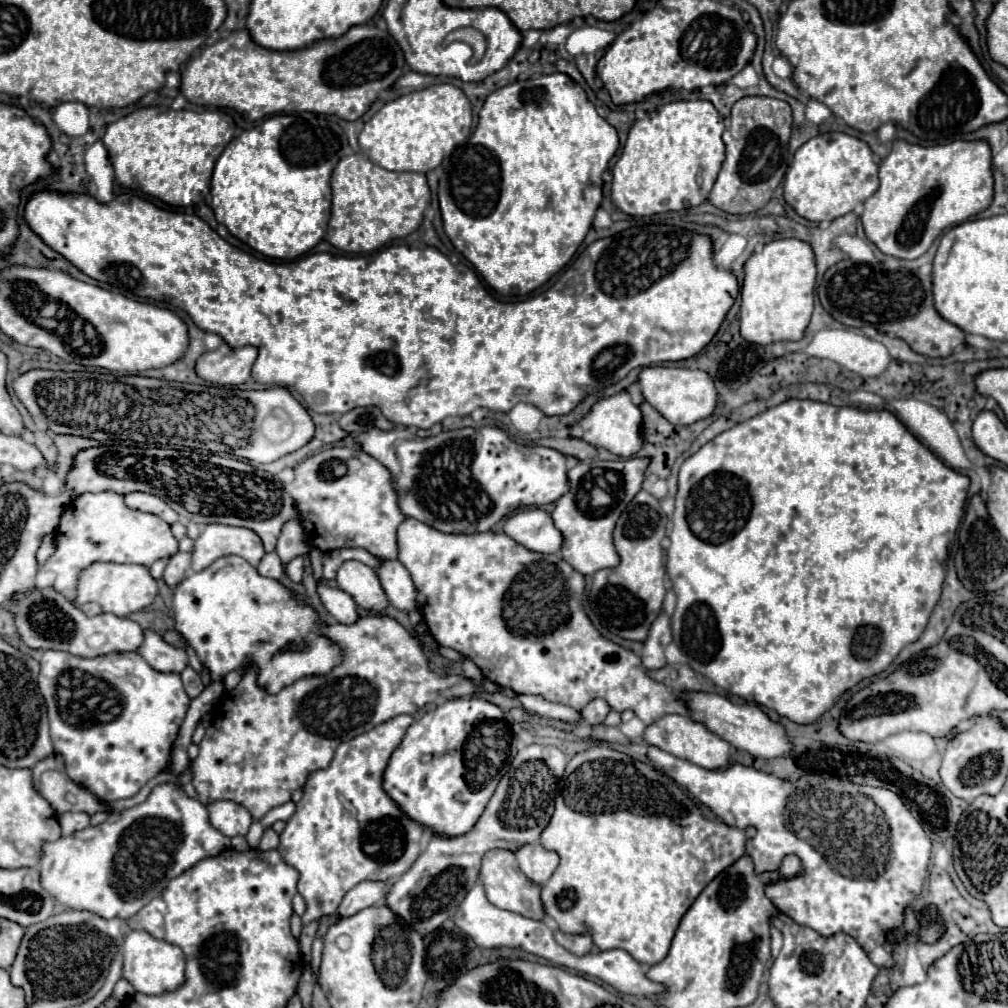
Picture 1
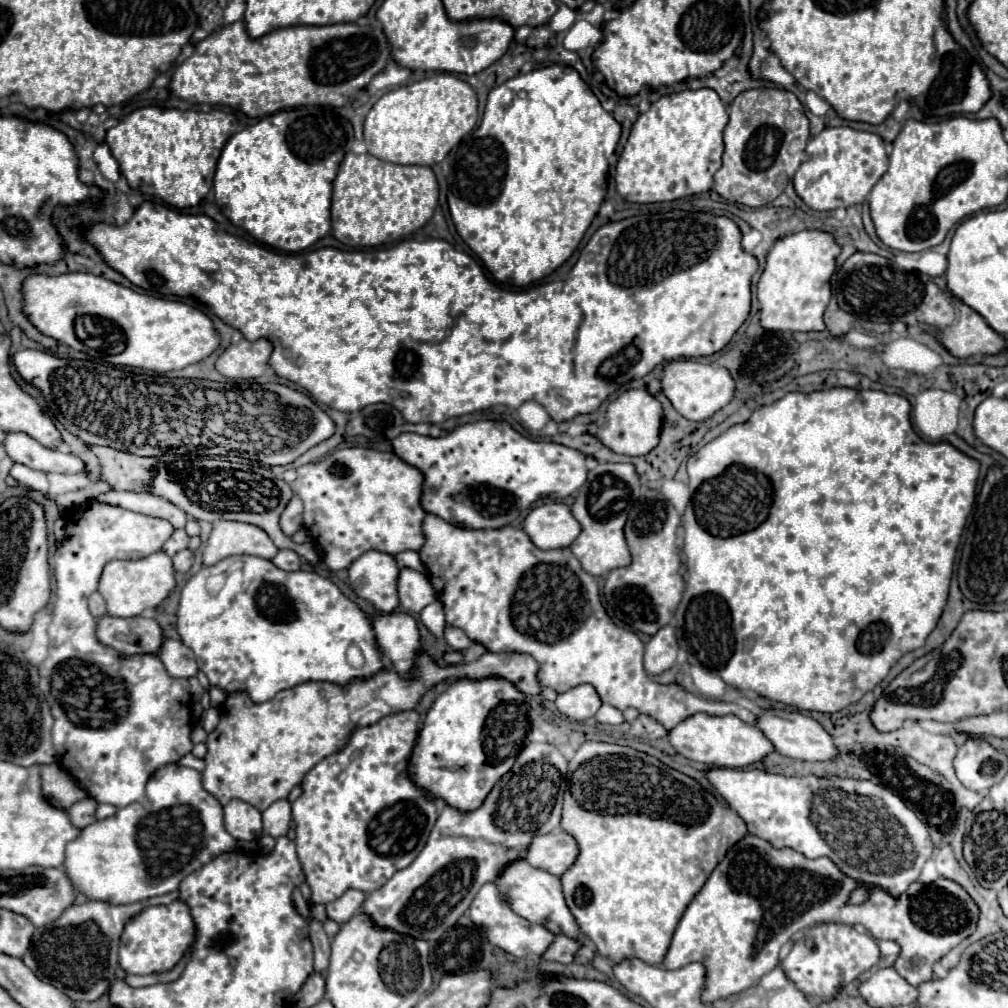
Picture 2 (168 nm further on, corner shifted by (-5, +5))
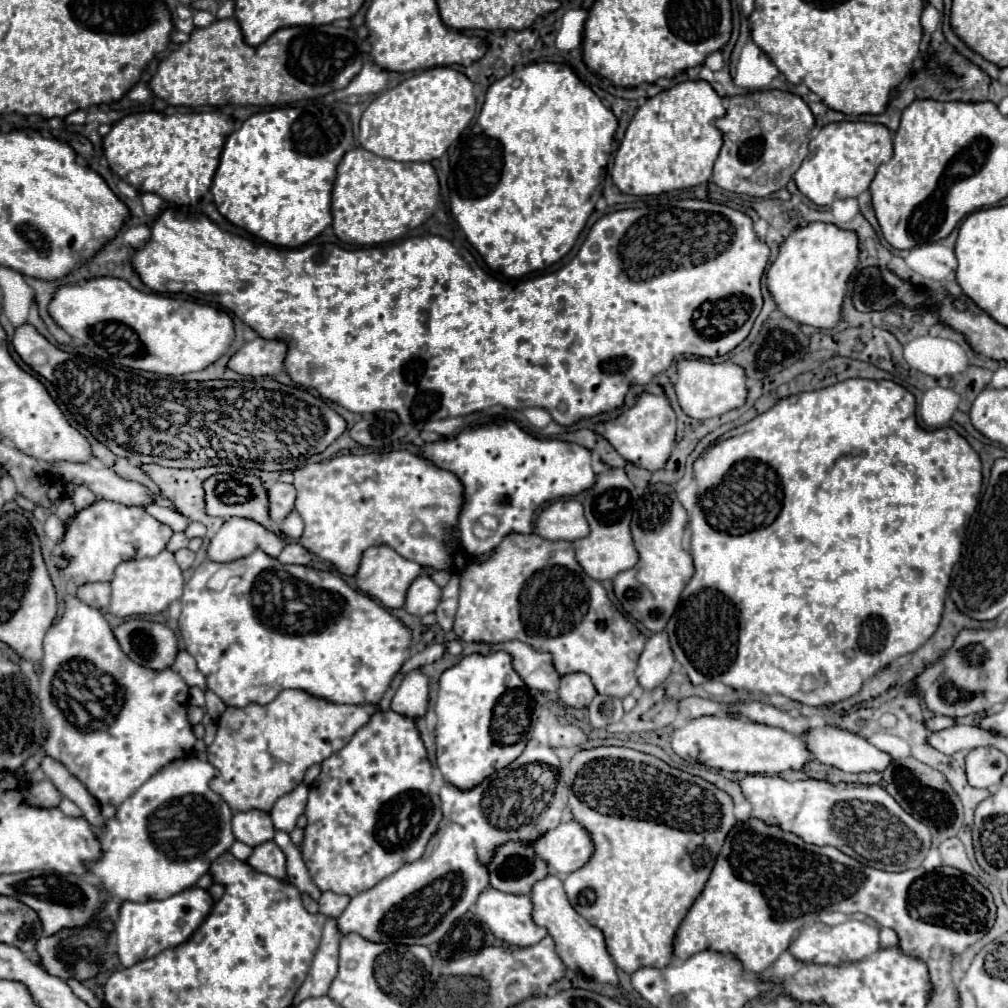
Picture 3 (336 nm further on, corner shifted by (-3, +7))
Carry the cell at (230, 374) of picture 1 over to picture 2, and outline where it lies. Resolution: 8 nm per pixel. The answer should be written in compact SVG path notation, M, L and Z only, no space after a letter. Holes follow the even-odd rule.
M242 340L224 350L216 362L216 370L226 378L258 378L268 368L272 344L268 340Z

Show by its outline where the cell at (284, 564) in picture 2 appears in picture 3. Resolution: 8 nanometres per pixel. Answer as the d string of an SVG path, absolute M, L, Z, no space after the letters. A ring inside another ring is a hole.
M288 544L288 546L284 546L284 550L282 550L282 554L278 556L278 560L280 560L282 564L310 564L312 556L310 556L310 552L308 552L306 548L302 548L300 544Z

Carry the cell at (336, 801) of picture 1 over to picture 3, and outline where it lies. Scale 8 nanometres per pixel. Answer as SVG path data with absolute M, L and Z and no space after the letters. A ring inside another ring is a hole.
M394 710L376 712L338 754L322 762L320 778L310 788L304 808L308 824L300 852L314 884L322 892L356 896L394 874L400 866L418 860L442 816L440 798L430 790L430 784L432 764L414 720Z

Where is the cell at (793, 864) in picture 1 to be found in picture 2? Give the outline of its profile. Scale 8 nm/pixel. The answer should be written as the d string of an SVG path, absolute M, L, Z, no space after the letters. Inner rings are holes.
M746 834L740 842L736 842L736 846L728 850L724 860L714 868L708 882L702 886L702 890L694 896L694 900L686 908L662 964L664 968L672 970L682 968L690 962L702 962L708 970L702 998L704 1002L716 1002L720 998L740 994L750 986L758 984L758 980L764 974L778 966L780 948L800 928L818 922L844 922L862 924L878 940L896 940L902 952L894 962L894 968L912 986L918 986L920 982L932 980L932 966L976 930L980 910L960 884L942 888L936 884L926 886L920 882L912 882L908 890L902 892L900 896L892 896L886 890L874 886L868 890L868 898L862 904L850 904L850 894L852 890L856 890L856 886L858 882L854 878L848 878L830 858L822 856L810 860L792 848L774 848L770 842Z

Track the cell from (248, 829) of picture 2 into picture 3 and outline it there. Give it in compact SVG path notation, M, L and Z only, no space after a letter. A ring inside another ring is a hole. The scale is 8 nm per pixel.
M262 810L236 812L232 816L232 832L234 832L236 840L240 840L252 848L262 842L272 840L276 834L270 814L262 812Z

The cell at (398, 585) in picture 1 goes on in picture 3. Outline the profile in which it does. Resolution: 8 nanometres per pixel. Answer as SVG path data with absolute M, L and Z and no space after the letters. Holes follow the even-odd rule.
M422 574L410 584L404 608L414 616L424 616L428 612L434 612L438 602L440 602L440 588L432 582L430 576Z

